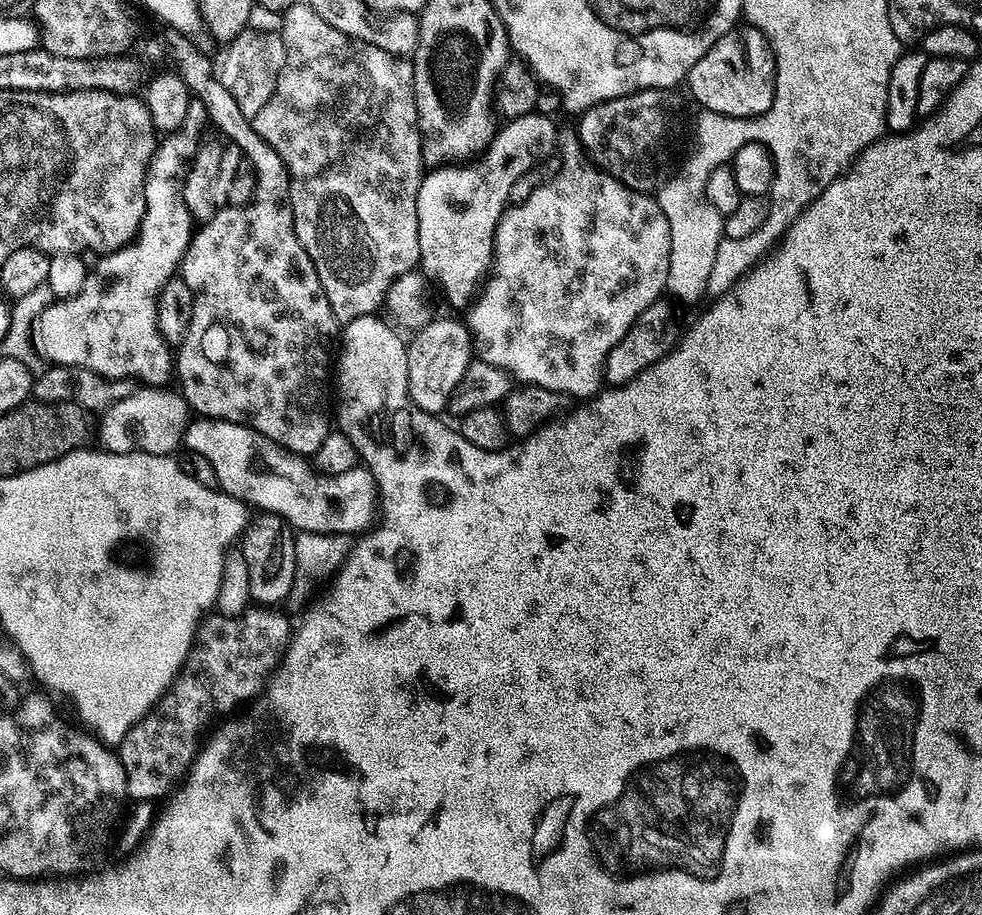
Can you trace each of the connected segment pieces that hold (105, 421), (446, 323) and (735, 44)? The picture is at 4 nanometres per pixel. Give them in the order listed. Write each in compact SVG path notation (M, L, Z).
M140 386L137 389L137 392L136 389L129 391L121 400L109 404L99 417L99 447L114 454L141 452L167 456L175 453L175 448L179 449L184 442L186 405L183 395L174 390L166 392L168 390L160 386Z
M434 318L426 327L419 329L416 341L408 344L408 396L407 399L424 412L443 413L448 399L462 382L474 361L474 337L465 321Z
M737 26L731 28L725 36L718 38L710 50L688 71L686 87L692 91L692 96L701 104L701 109L718 116L735 116L747 118L760 116L770 110L772 99L776 93L776 59L768 48L768 40L757 28L751 26Z

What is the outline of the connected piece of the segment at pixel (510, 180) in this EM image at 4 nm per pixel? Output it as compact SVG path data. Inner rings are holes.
M536 114L531 116L519 116L516 120L507 121L507 123L503 125L505 128L501 127L499 131L497 131L496 135L492 137L492 140L479 158L461 164L454 163L447 166L436 166L431 170L425 171L424 181L420 184L418 198L416 199L416 205L418 206L418 246L420 247L419 267L422 269L425 277L427 277L435 287L437 284L437 286L448 295L448 300L454 307L461 308L461 310L467 309L469 305L473 303L477 293L481 291L482 285L489 279L490 273L494 268L494 257L496 255L496 231L500 225L500 220L503 219L505 211L509 207L510 201L508 195L514 186L514 182L518 182L518 178L522 178L526 173L540 166L536 164L542 163L555 148L557 151L558 140L556 144L556 136L552 133L552 123L553 121L551 119L541 118Z

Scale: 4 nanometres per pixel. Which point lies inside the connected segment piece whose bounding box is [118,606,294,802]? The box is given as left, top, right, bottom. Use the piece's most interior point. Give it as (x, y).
(233, 658)

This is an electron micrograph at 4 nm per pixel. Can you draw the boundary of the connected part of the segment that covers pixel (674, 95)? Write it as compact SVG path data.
M647 88L622 98L604 100L593 108L587 108L579 117L578 139L581 148L587 152L588 159L597 168L601 168L606 174L610 174L615 180L622 182L635 192L652 194L664 187L677 167L676 155L679 154L680 147L684 144L684 131L688 132L690 128L690 116L688 120L684 100L678 93L679 91L667 88Z

